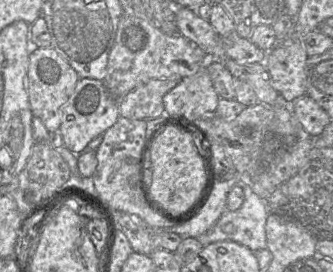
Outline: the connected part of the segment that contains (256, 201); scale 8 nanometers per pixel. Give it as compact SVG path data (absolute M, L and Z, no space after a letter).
M239 180L237 186L244 192L242 206L236 211L226 210L211 229L197 238L203 247L218 241L233 241L253 252L267 249L266 201L245 182Z

